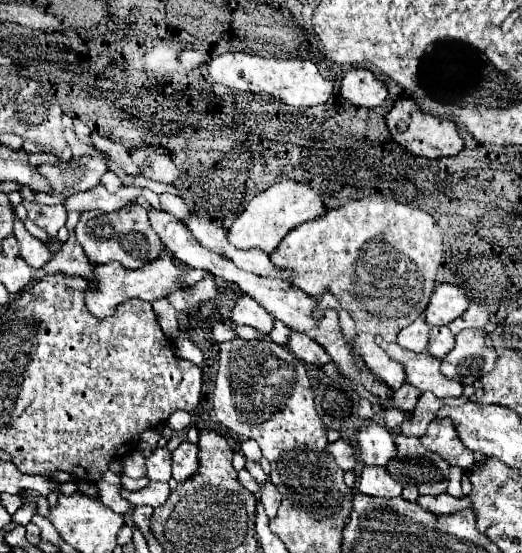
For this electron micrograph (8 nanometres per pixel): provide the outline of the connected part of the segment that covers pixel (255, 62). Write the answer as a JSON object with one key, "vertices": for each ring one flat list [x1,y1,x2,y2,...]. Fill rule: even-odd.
{"vertices":[[226,52,208,62,208,72,214,82,230,90,272,96,296,108,324,104,334,88,334,84,328,78,324,78,318,72,316,64,312,64,310,60,280,60,280,58,262,58,262,56,246,54,246,52]]}

